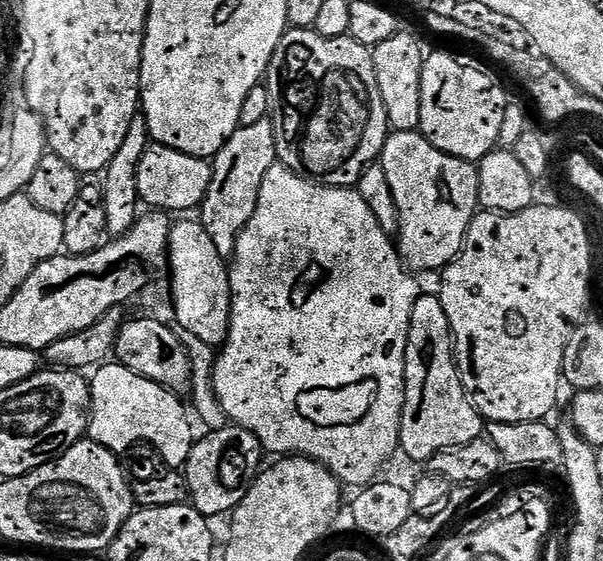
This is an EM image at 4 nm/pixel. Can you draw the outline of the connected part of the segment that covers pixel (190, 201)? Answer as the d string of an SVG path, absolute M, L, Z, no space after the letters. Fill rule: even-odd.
M151 143L136 170L138 198L147 209L161 210L167 214L190 214L204 202L212 182L212 164L209 159L192 154L180 154L163 144Z

